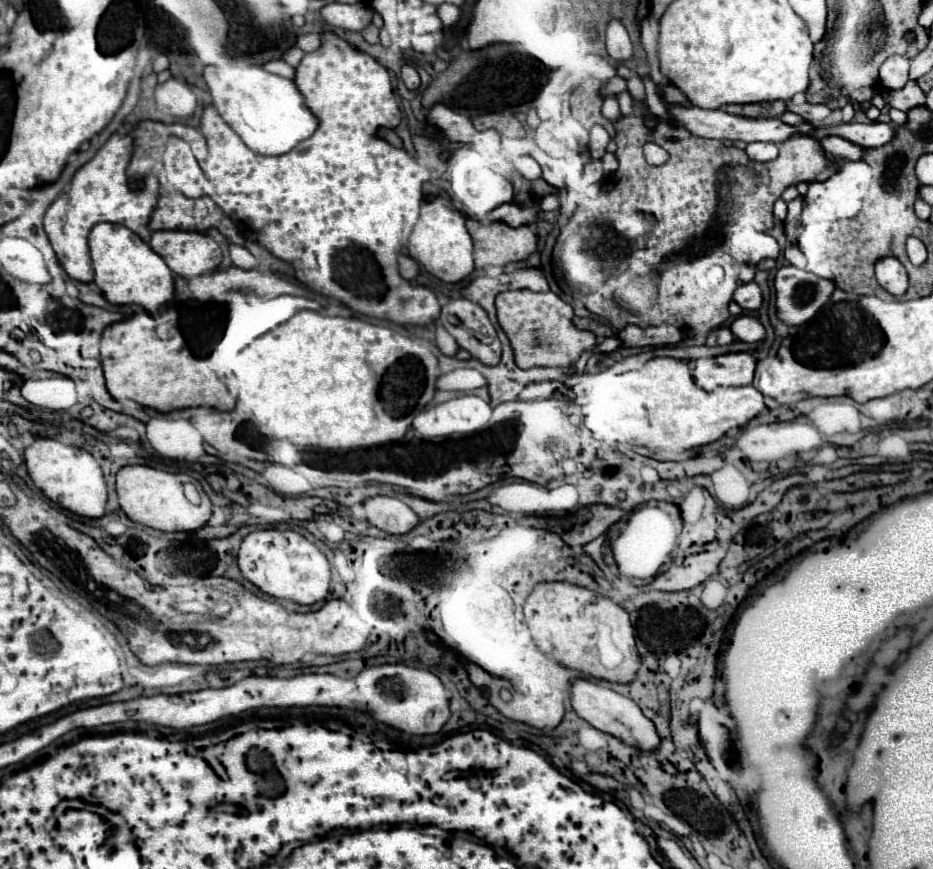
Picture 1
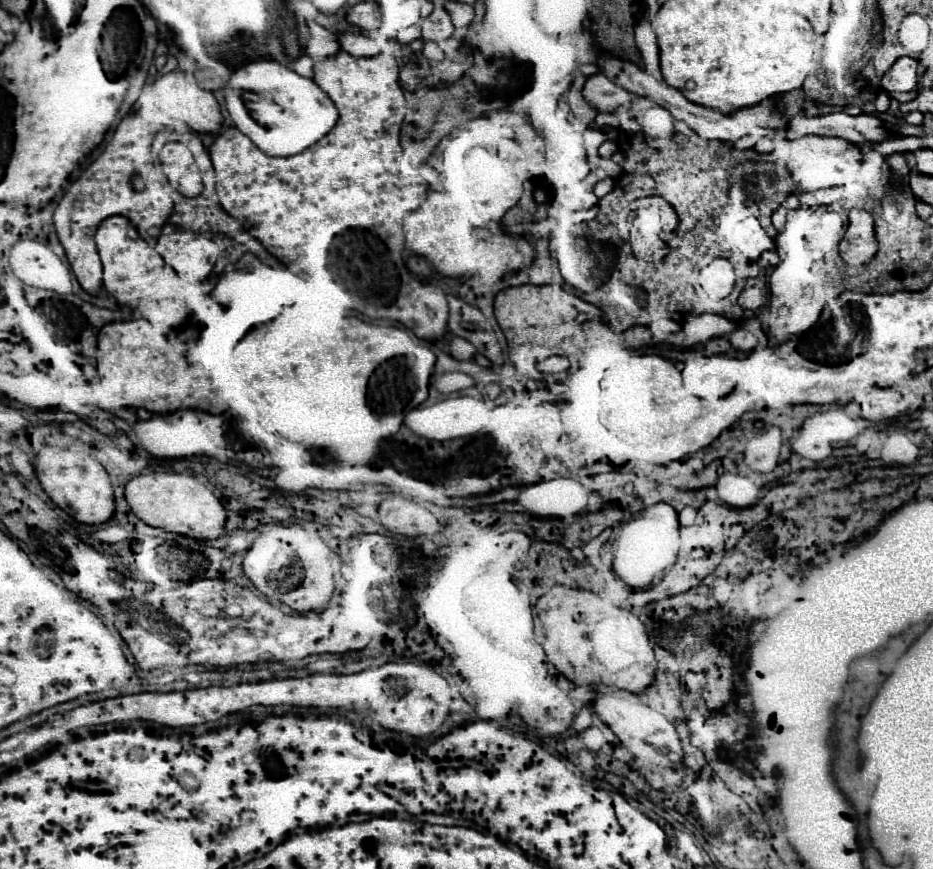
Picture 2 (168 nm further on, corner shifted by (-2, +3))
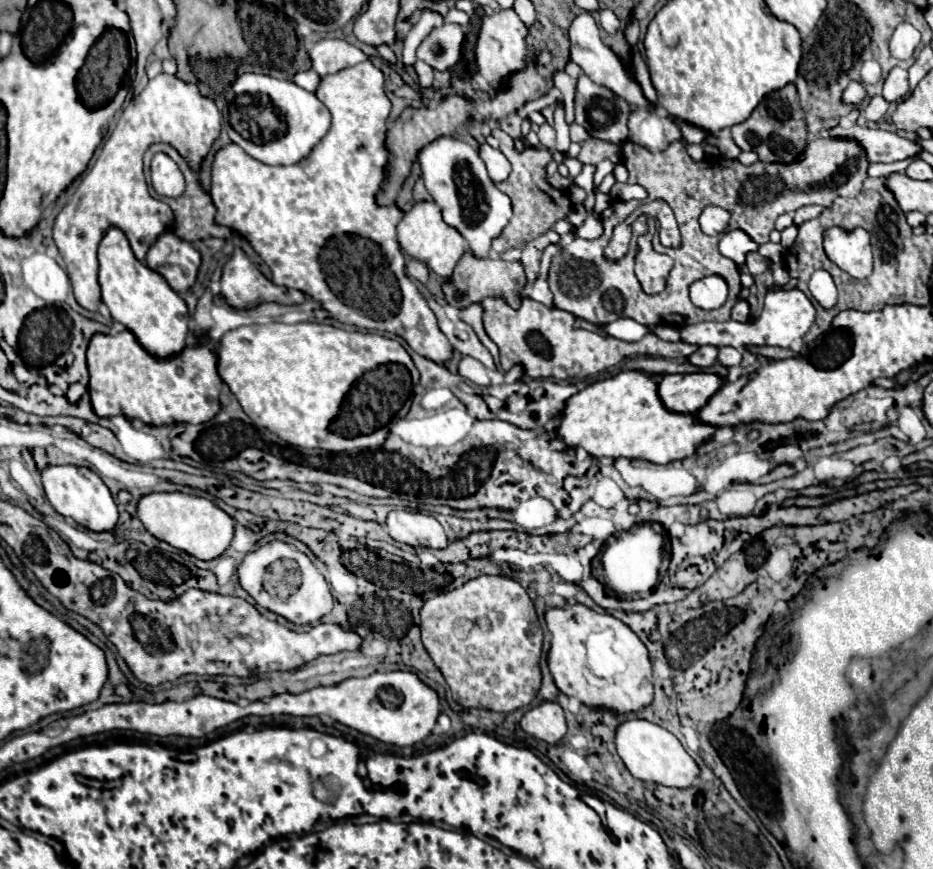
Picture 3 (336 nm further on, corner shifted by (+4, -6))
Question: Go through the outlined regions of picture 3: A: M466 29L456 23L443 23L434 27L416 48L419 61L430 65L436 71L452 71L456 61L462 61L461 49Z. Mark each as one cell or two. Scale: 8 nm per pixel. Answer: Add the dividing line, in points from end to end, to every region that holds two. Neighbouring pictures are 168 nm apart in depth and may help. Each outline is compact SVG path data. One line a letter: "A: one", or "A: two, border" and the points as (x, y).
A: one

